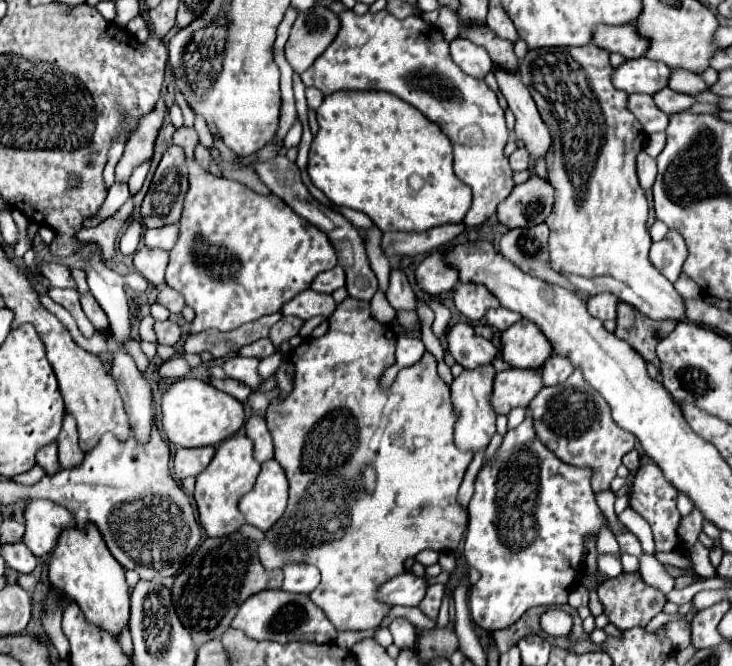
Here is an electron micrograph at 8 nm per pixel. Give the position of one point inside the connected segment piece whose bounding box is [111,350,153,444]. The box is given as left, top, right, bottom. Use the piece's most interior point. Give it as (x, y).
(134, 389)

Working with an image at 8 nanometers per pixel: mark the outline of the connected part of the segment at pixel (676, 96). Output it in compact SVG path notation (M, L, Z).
M663 88L663 90L657 92L653 98L655 98L655 104L657 104L665 114L683 112L683 110L689 110L689 108L695 104L695 98L693 98L693 96L675 92L675 90L671 90L671 88Z

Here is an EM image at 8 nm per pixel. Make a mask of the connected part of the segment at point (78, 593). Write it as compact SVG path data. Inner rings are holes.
M89 524L89 528L69 526L61 532L49 560L49 580L55 588L61 588L71 600L77 602L89 622L101 626L115 638L129 622L125 568L113 560L111 552L105 548L105 540L101 540L101 532L97 532L93 524Z

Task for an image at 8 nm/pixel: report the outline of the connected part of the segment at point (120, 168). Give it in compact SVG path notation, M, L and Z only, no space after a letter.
M159 100L159 104L147 116L141 118L137 132L125 144L125 152L123 152L123 156L121 156L121 160L117 164L117 170L115 170L115 180L117 182L127 184L133 170L153 156L155 138L157 138L157 132L161 128L161 124L163 124L165 110L167 110L165 102Z

